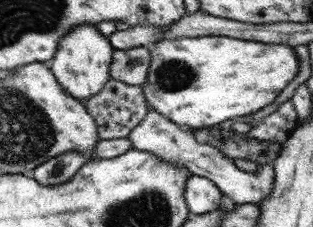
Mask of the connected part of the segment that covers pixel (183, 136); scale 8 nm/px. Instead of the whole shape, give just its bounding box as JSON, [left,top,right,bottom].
[126,106,275,205]

